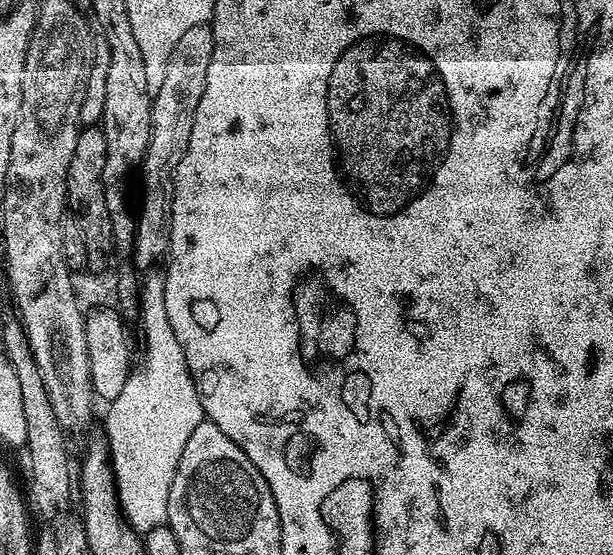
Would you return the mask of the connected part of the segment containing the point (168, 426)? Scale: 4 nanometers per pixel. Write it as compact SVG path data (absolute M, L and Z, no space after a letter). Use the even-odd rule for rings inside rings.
M163 273L152 274L145 282L143 279L139 322L140 334L144 337L144 351L140 358L138 354L138 365L129 373L126 384L122 384L122 392L115 394L109 401L112 403L109 404L108 415L104 418L103 437L108 443L108 457L112 460L120 513L124 515L125 523L142 536L150 528L158 528L167 523L170 484L174 484L174 472L178 468L178 460L182 460L182 448L186 448L186 440L190 440L194 428L198 428L198 424L205 421L205 417L202 404L198 400L198 392L194 388L194 380L184 359L182 344L178 344L178 336L174 336L170 316L166 313Z

